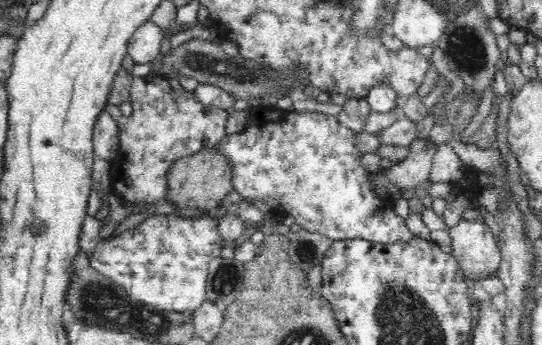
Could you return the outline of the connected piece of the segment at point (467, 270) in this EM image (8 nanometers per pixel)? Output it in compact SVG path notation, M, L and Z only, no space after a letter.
M461 218L449 229L452 255L460 262L465 279L475 285L486 276L496 275L501 252L495 230L482 219Z

